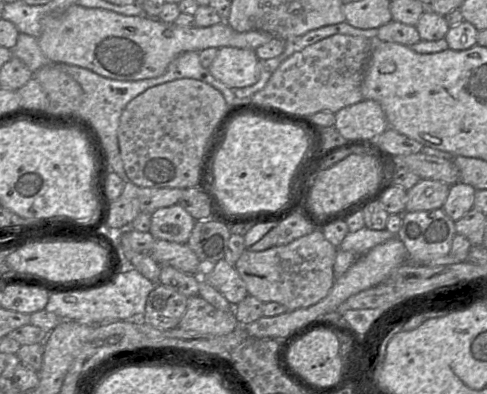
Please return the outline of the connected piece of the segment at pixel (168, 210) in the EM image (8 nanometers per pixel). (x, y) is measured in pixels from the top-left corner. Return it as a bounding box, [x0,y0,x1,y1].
[149,205,196,243]

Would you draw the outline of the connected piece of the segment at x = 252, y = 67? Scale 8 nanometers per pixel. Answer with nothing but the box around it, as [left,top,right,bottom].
[208,47,259,89]

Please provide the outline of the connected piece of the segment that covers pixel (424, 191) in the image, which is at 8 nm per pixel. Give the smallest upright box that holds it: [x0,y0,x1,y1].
[405,179,450,212]

